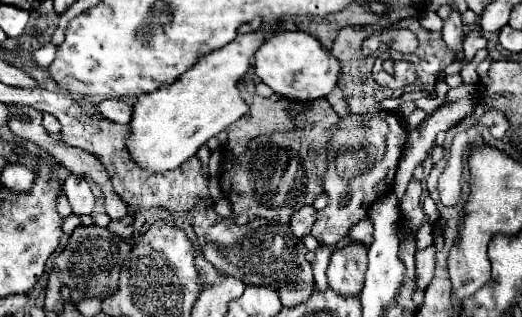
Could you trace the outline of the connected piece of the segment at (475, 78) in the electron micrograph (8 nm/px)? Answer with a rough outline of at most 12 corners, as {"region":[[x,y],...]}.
{"region":[[480,49],[473,60],[461,71],[466,84],[476,85],[479,82],[478,66],[487,54]]}

